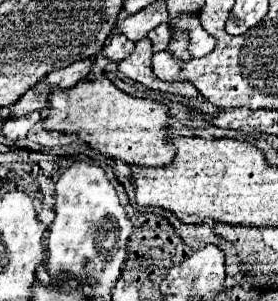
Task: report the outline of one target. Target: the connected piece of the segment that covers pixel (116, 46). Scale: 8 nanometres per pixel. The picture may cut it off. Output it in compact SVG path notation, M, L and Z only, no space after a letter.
M113 35L109 45L103 49L103 55L111 61L111 63L119 63L123 59L127 59L135 49L135 43L131 43L127 37L123 35Z

